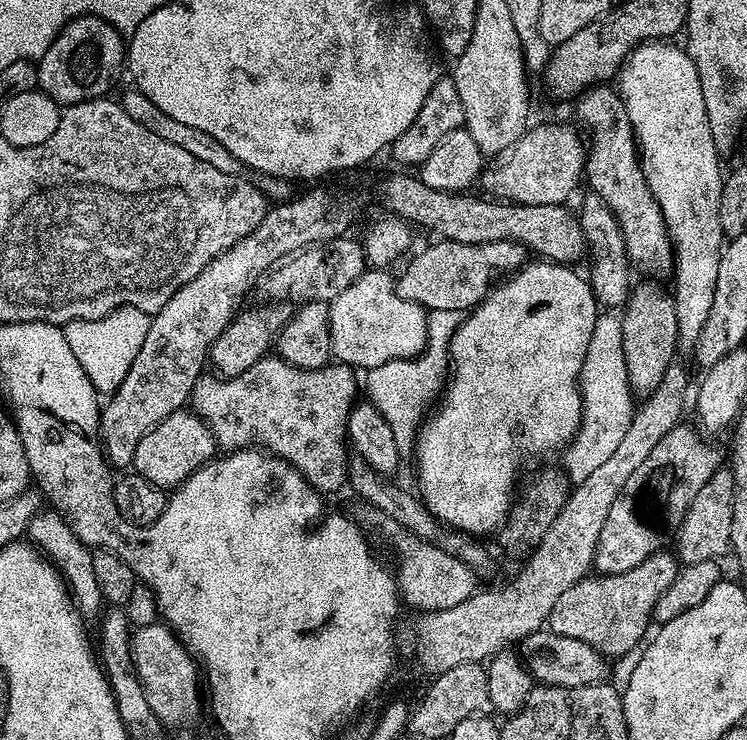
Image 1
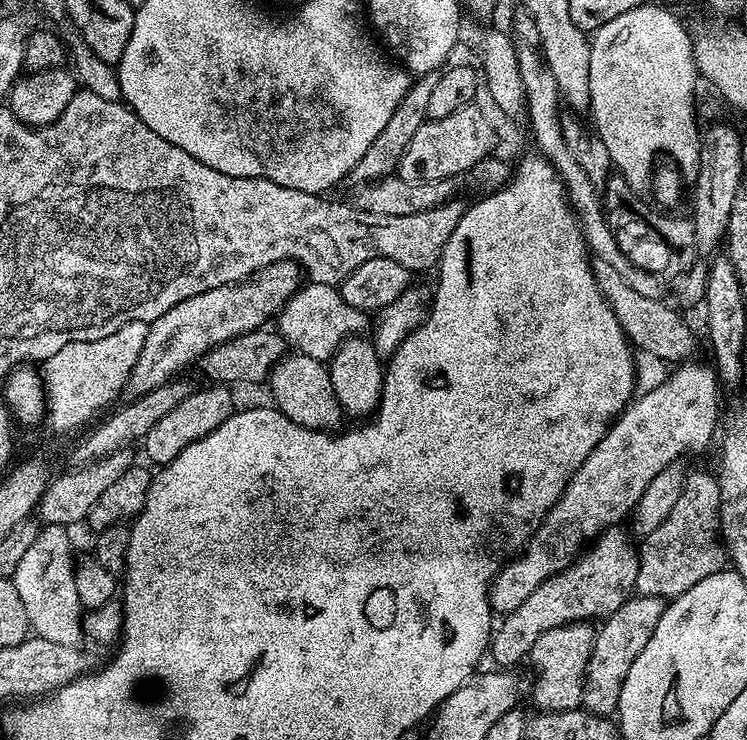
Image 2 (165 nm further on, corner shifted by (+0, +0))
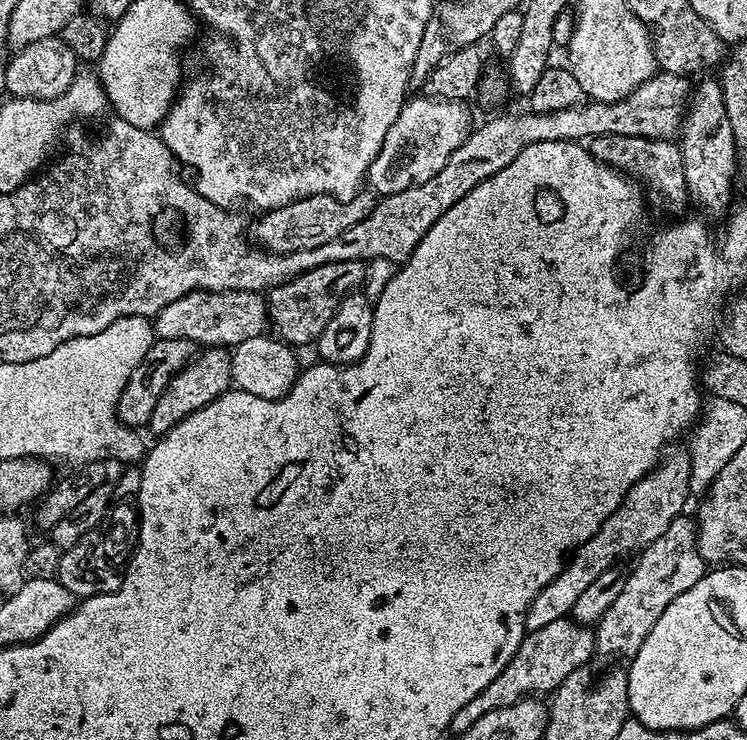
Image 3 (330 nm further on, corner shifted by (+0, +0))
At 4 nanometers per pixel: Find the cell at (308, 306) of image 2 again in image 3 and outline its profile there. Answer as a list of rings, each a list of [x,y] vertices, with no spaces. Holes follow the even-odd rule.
[[[250,290],[194,291],[178,298],[178,302],[170,302],[154,317],[154,332],[159,339],[182,338],[198,346],[235,346],[265,335],[269,328],[267,299]]]

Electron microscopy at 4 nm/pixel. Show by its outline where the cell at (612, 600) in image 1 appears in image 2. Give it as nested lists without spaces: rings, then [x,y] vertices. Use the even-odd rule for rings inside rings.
[[[588,622],[562,624],[546,630],[534,642],[530,661],[536,667],[536,681],[532,684],[532,700],[540,712],[569,708],[581,703],[584,694],[584,675],[592,653],[593,625]]]

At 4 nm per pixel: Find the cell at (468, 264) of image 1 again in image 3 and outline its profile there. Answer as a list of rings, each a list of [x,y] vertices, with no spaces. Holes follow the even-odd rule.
[[[362,260],[346,262],[326,262],[306,270],[292,280],[287,280],[278,288],[267,293],[268,315],[279,339],[285,344],[301,346],[311,345],[326,330],[326,322],[334,318],[338,306],[346,299],[349,292],[355,292],[363,285],[366,275],[366,264]]]

